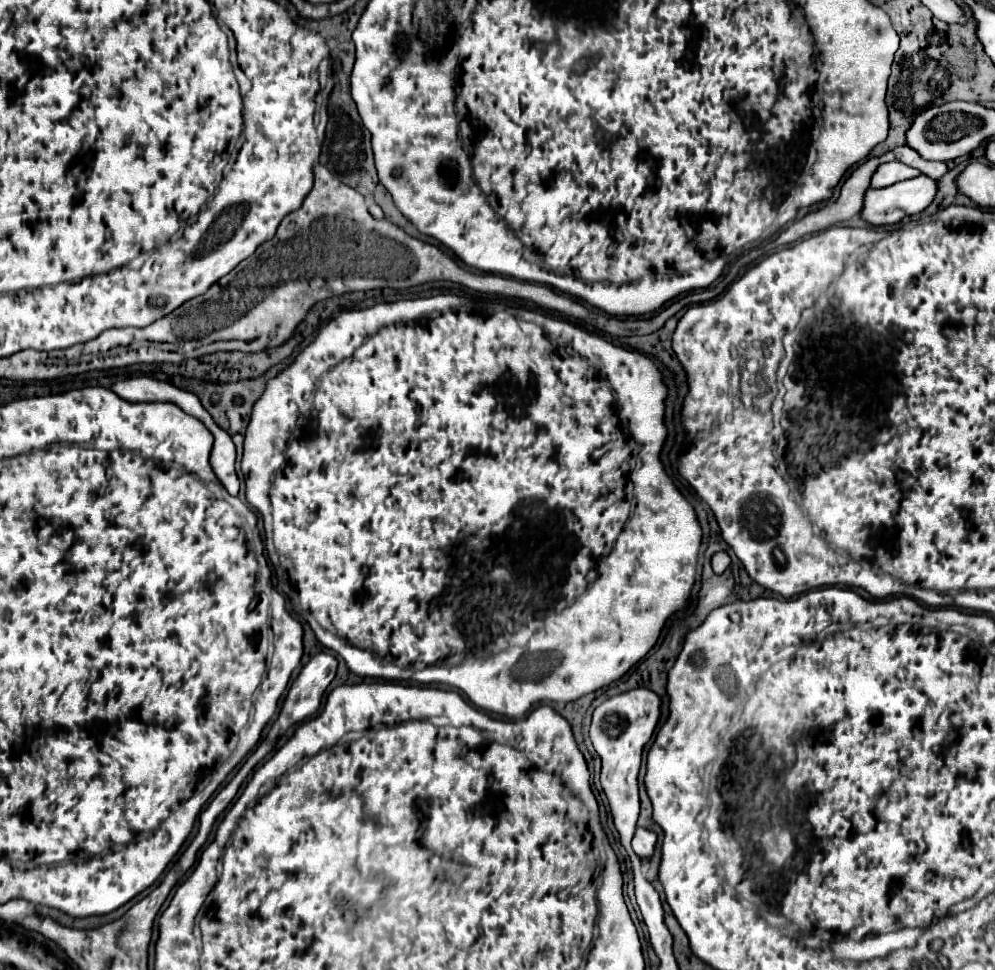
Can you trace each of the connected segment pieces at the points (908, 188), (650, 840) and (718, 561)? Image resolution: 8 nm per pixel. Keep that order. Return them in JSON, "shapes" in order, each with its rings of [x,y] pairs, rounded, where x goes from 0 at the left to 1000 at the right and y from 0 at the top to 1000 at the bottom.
{"shapes":[[[[929,179],[886,196],[874,194],[870,198],[870,214],[864,223],[878,233],[903,231],[911,223],[925,221],[929,214],[933,214],[939,208],[941,198],[941,186]]],[[[639,854],[639,860],[637,860],[637,864],[635,864],[635,876],[637,876],[643,885],[655,882],[657,870],[659,870],[659,860],[657,860],[655,856]]],[[[720,569],[718,573],[716,573],[716,588],[720,590],[720,592],[726,592],[732,584],[734,584],[734,573],[730,571],[730,569]]]]}

